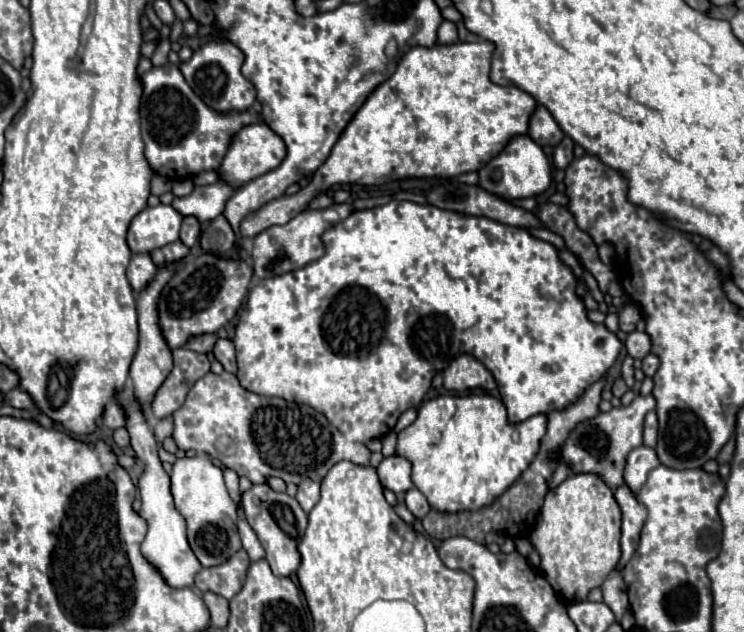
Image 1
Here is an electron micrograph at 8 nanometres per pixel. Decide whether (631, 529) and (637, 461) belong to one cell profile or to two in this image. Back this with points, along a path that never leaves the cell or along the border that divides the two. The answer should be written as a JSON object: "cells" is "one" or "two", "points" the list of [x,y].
{"cells":"two","points":[[624,483],[626,483],[626,485],[628,485],[628,487],[630,487],[630,489],[636,494]]}

